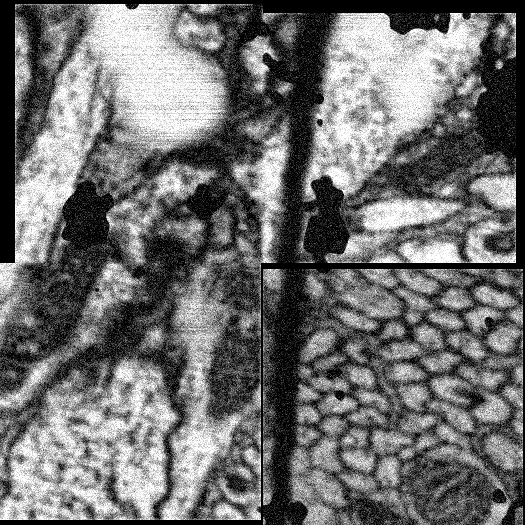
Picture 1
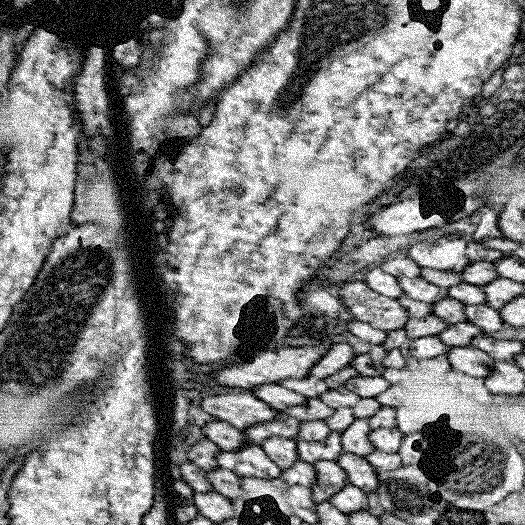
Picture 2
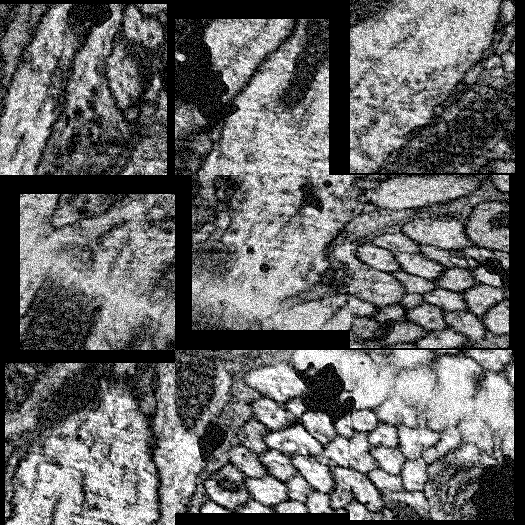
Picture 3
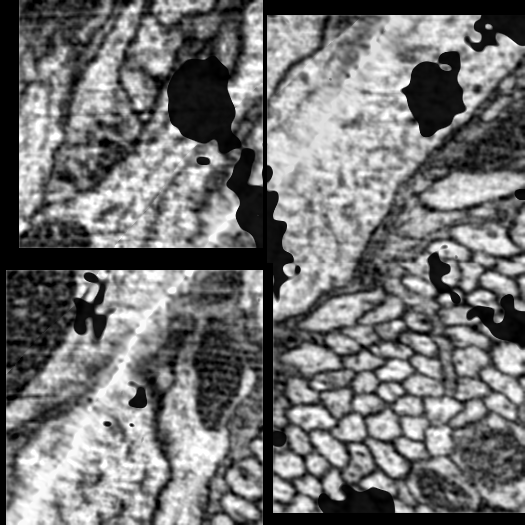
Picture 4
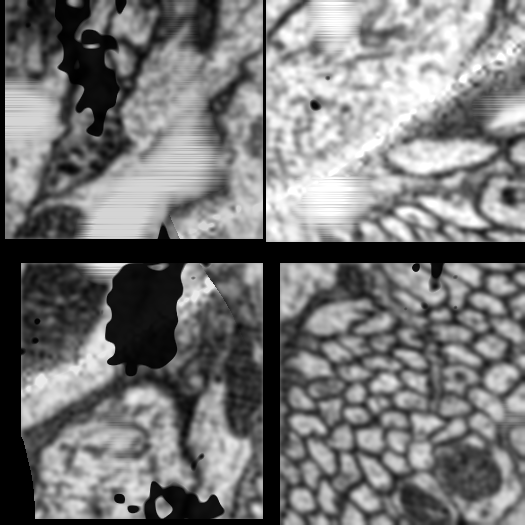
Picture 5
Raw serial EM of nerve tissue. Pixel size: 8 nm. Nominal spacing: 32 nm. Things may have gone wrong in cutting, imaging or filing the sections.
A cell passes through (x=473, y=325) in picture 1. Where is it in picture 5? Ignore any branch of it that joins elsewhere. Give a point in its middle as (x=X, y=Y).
(x=524, y=303)

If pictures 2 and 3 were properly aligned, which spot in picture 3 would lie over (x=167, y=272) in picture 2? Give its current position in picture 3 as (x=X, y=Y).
(x=227, y=234)

